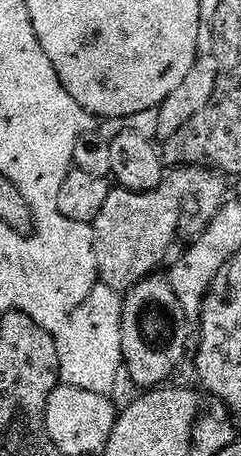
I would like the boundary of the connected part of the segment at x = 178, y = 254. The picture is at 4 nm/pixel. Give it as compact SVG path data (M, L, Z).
M176 166L163 177L159 186L151 190L136 192L111 189L108 200L104 200L104 208L100 208L100 216L94 218L92 225L99 283L125 292L144 279L157 275L165 262L170 264L181 258L188 247L209 228L210 222L202 218L202 200L194 200L194 166Z

